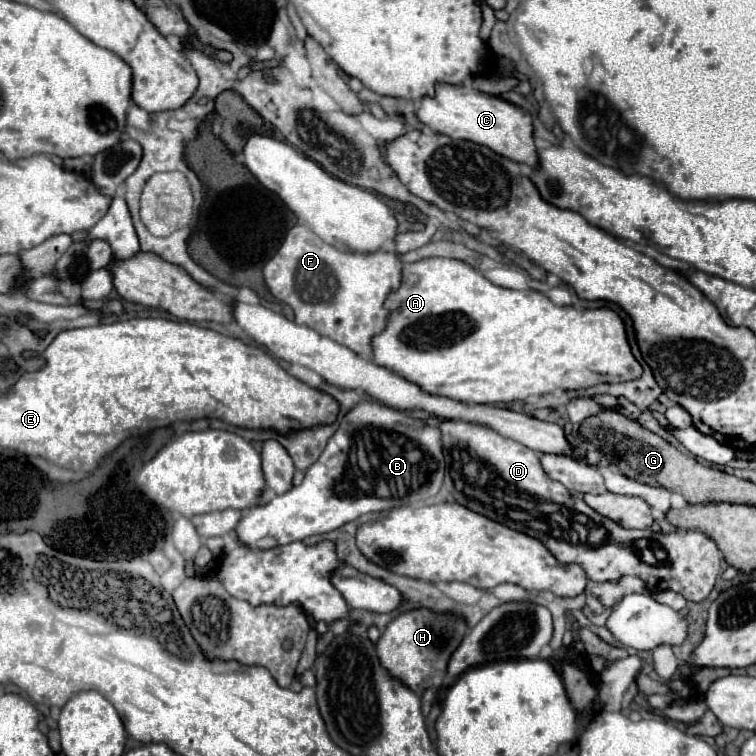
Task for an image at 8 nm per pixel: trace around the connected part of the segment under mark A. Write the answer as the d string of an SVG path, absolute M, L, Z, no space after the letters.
M429 257L429 259L415 261L415 263L405 263L403 269L401 269L401 285L393 293L389 293L389 297L385 301L385 309L389 311L385 329L371 339L373 363L379 365L379 367L387 367L389 371L401 375L403 379L419 385L425 393L449 397L453 401L461 401L461 403L467 403L467 405L511 403L511 401L521 401L529 395L547 395L555 389L577 391L577 389L593 387L597 383L619 383L619 381L631 381L631 379L641 377L641 365L631 355L631 347L629 347L627 337L625 337L625 325L615 311L611 311L611 309L583 309L583 311L579 311L575 307L557 307L545 295L541 295L533 289L513 291L513 289L497 287L483 273L475 271L473 267L469 267L467 263L457 261L457 259Z

